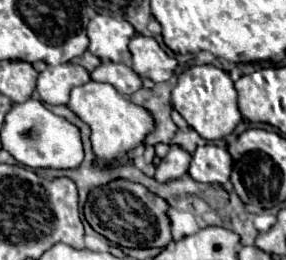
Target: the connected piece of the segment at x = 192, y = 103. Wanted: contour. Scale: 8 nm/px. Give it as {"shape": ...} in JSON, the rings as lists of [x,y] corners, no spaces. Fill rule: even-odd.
{"shape":[[[197,65],[179,75],[175,89],[171,91],[171,105],[181,113],[181,117],[207,141],[223,139],[241,121],[237,109],[237,91],[231,77],[215,65]]]}

